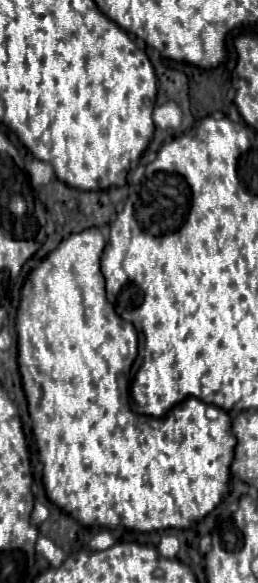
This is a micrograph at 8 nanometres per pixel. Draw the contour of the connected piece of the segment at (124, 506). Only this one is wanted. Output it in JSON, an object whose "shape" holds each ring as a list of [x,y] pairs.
{"shape":[[[88,228],[88,230],[82,230],[78,234],[70,234],[68,238],[64,238],[26,278],[24,278],[24,284],[20,288],[20,310],[18,310],[18,316],[16,316],[16,332],[18,332],[18,366],[20,366],[20,376],[22,376],[22,386],[24,386],[24,392],[26,392],[26,400],[28,400],[28,412],[30,412],[30,418],[32,418],[32,430],[34,430],[34,438],[36,438],[36,444],[38,444],[38,458],[40,462],[44,464],[44,488],[46,488],[46,494],[48,498],[58,504],[60,508],[64,508],[70,516],[74,516],[80,524],[84,526],[92,526],[92,524],[100,524],[100,526],[124,526],[124,528],[130,528],[130,530],[138,530],[138,532],[152,532],[152,530],[164,530],[164,528],[190,528],[192,524],[196,524],[198,520],[202,520],[208,512],[212,512],[220,500],[228,494],[228,480],[230,480],[230,464],[232,464],[232,450],[234,450],[234,434],[230,430],[230,416],[214,406],[214,404],[206,404],[194,396],[186,398],[184,402],[176,404],[166,416],[162,418],[154,418],[154,416],[144,416],[144,414],[136,414],[130,410],[128,406],[128,386],[130,386],[130,369],[134,358],[136,358],[136,352],[138,352],[138,336],[136,336],[136,330],[130,322],[122,320],[116,312],[114,312],[114,306],[106,300],[106,290],[104,290],[104,278],[102,278],[102,272],[100,272],[100,256],[102,256],[102,250],[104,250],[104,236],[100,232],[100,228]]]}

